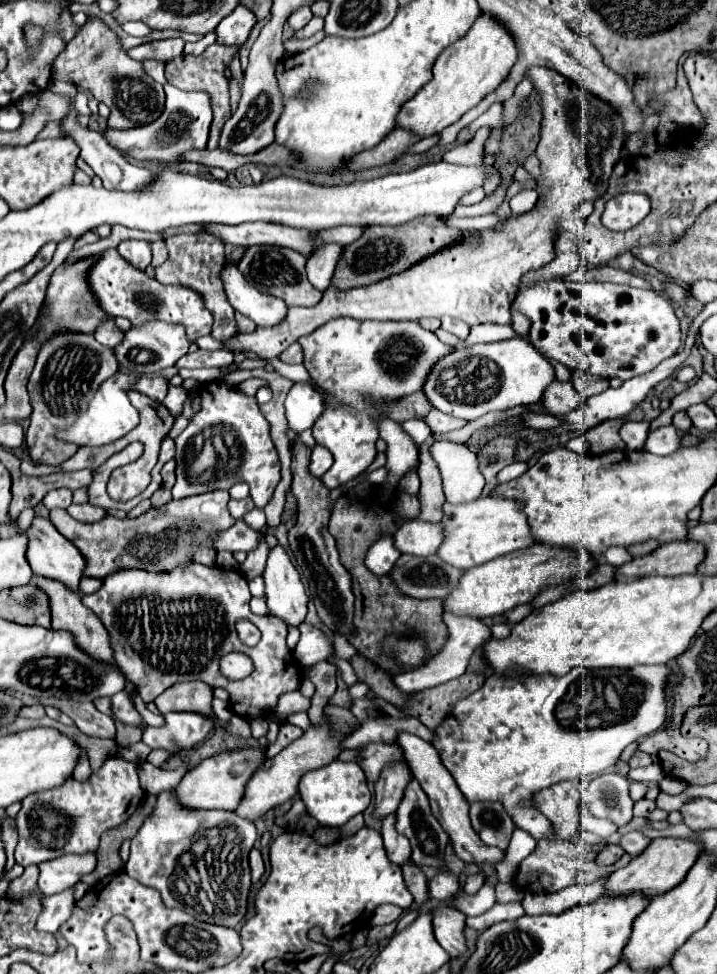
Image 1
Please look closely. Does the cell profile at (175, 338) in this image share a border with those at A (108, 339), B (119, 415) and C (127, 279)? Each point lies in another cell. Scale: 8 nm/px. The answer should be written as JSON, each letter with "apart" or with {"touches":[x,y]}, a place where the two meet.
{"A":{"touches":[120,341]},"B":{"touches":[139,375]},"C":{"touches":[168,322]}}

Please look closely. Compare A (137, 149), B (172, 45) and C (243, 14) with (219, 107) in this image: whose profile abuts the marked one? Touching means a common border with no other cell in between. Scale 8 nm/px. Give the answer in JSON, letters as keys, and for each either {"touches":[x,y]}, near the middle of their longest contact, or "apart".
{"A":{"touches":[209,103]},"B":{"touches":[174,58]},"C":{"touches":[229,45]}}

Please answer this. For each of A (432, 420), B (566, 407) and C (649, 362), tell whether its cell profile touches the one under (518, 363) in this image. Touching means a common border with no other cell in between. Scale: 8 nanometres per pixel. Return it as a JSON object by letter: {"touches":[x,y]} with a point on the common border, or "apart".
{"A":{"touches":[449,414]},"B":{"touches":[546,388]},"C":{"touches":[537,350]}}

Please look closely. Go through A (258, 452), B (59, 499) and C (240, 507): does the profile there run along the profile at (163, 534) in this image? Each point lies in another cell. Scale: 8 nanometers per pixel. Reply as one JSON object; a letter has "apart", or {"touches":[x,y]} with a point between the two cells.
{"A":{"touches":[200,494]},"B":{"touches":[59,508]},"C":{"touches":[230,512]}}

